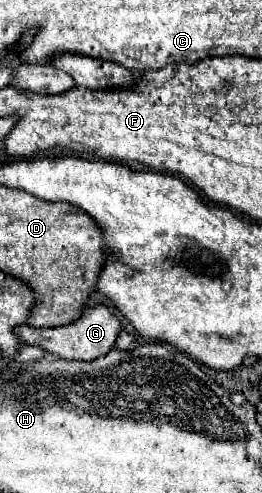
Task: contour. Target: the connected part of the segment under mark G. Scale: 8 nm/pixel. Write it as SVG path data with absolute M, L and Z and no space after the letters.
M106 305L84 309L82 317L76 323L70 323L70 325L64 325L64 327L30 327L30 325L20 325L16 329L16 333L28 345L40 345L44 351L54 353L54 355L58 355L62 359L82 359L82 361L92 361L96 357L106 355L110 349L114 349L120 331L122 331L120 321L116 319L116 315Z

